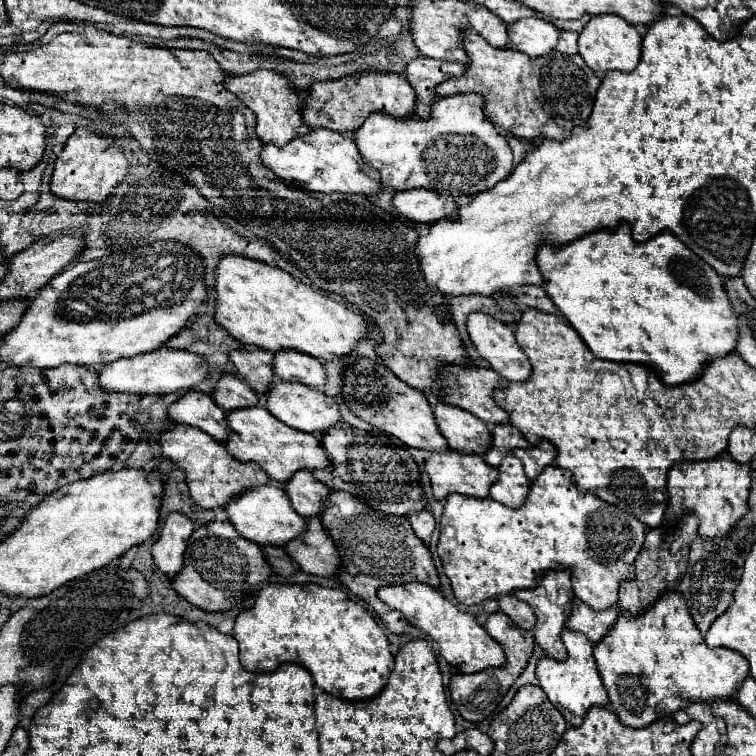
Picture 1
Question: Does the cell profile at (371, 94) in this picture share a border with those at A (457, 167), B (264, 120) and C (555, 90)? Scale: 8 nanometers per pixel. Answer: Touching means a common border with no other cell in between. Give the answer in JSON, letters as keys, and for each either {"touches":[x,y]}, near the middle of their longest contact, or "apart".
{"A":{"touches":[385,114]},"B":{"touches":[301,114]},"C":{"touches":[414,91]}}

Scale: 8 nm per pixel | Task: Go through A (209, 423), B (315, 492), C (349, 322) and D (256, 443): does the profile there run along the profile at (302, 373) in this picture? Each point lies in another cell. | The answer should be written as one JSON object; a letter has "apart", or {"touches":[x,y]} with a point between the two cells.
{"A":"apart","B":"apart","C":{"touches":[302,353]},"D":"apart"}

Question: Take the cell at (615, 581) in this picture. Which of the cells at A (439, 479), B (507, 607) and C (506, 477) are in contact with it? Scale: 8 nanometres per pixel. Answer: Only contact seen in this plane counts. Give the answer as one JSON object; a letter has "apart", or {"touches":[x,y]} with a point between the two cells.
{"A":{"touches":[466,495]},"B":{"touches":[505,594]},"C":{"touches":[508,506]}}

